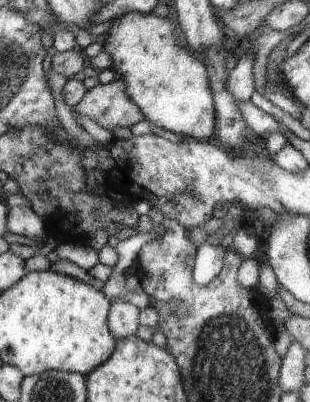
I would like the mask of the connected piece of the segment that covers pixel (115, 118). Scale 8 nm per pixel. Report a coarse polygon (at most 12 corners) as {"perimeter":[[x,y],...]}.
{"perimeter":[[121,77],[98,83],[72,111],[107,130],[144,120]]}

